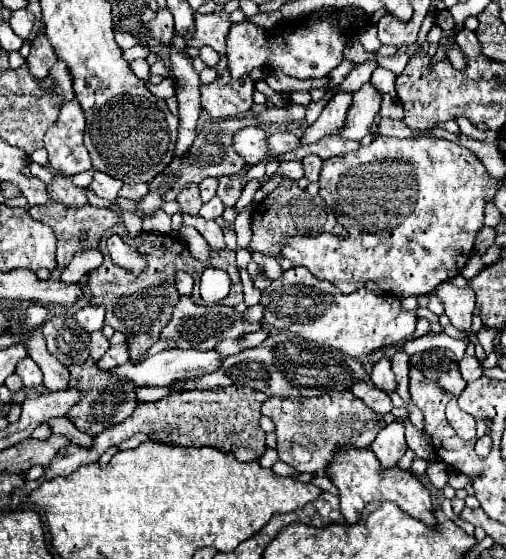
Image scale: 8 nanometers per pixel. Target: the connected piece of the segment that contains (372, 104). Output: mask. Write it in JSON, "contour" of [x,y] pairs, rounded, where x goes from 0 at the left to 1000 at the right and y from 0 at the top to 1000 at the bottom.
{"contour":[[[723,147],[700,168],[700,179],[688,193],[680,229],[672,229],[668,243],[688,247],[688,250],[715,250],[723,240],[731,240],[731,229],[739,222],[747,197],[751,197],[751,168],[743,157],[735,157]]]}

